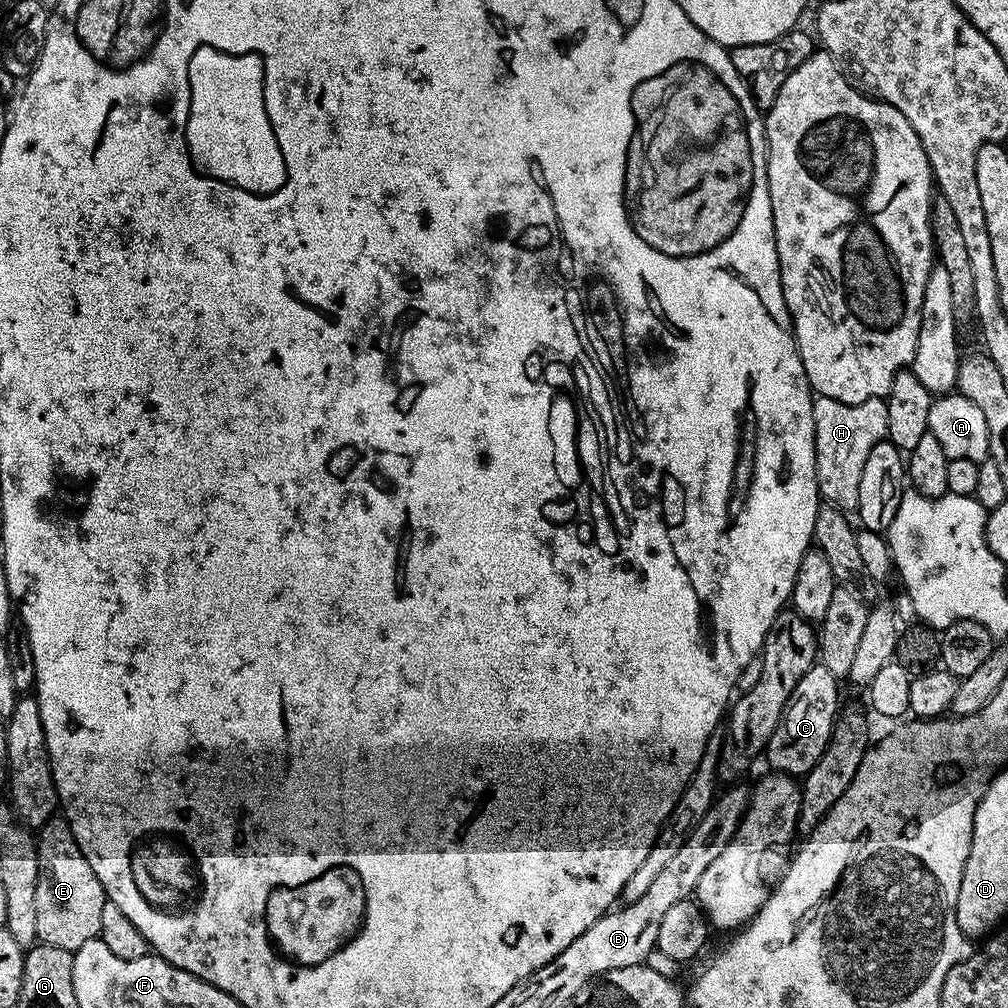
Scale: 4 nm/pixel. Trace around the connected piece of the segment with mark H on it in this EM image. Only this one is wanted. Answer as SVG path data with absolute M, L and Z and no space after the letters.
M816 396L812 402L816 431L816 481L820 499L845 514L858 506L858 482L862 482L862 466L878 442L888 435L888 405L883 399L857 404L834 402L834 398Z

